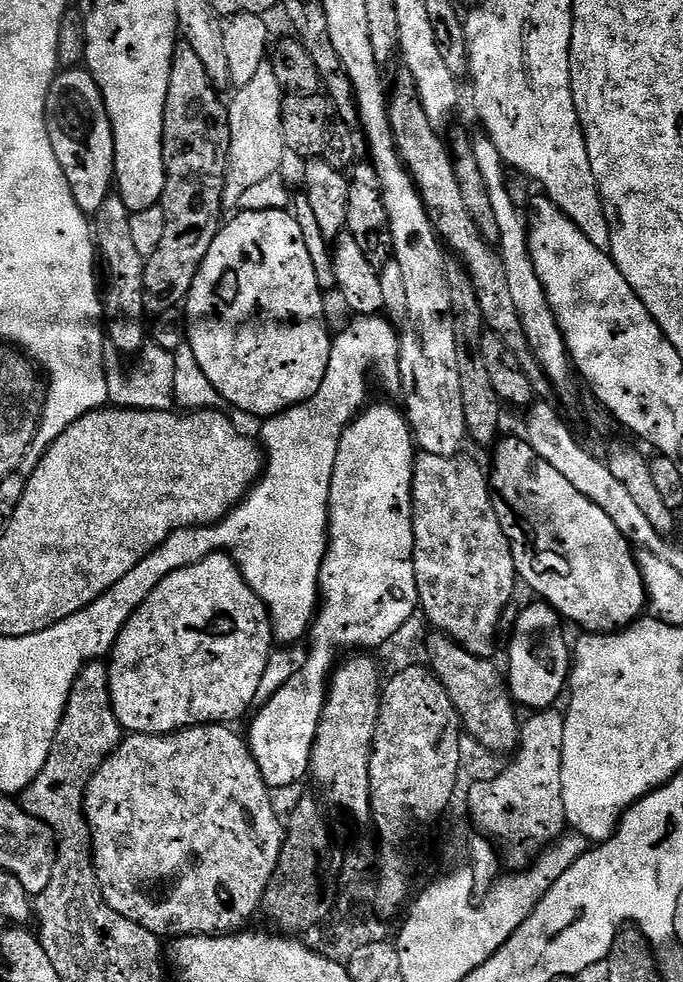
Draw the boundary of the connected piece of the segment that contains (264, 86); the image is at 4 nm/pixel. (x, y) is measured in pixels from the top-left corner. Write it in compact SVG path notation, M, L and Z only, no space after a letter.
M271 63L258 66L258 74L254 74L246 86L236 88L234 94L236 97L227 101L230 150L224 175L224 206L228 210L239 209L242 194L246 194L246 190L252 189L257 182L277 175L286 157L282 138L282 106L286 93L278 78L274 78Z

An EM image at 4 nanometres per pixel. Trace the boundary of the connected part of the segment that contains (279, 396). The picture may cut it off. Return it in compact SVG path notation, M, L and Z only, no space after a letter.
M271 208L261 212L237 211L233 216L236 217L229 224L227 221L214 238L202 266L196 272L194 286L188 291L186 343L193 348L198 365L201 366L203 373L209 378L214 389L218 390L225 405L233 404L240 412L249 412L252 416L267 418L277 416L280 412L293 408L295 404L306 402L314 394L318 394L318 390L322 386L322 378L326 378L326 366L330 366L333 333L328 332L328 324L324 321L324 299L326 296L318 286L317 275L310 260L309 251L306 250L301 227L298 226L293 213L283 208Z

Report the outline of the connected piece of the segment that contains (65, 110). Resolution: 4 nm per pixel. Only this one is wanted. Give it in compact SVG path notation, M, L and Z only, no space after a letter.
M87 67L66 68L57 71L46 98L46 126L50 146L58 154L58 166L70 182L74 202L86 214L94 214L108 196L113 195L116 178L116 147L114 130L104 105L98 82L94 82Z

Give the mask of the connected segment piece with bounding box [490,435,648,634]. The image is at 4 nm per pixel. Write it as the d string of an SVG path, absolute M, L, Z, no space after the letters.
M508 436L505 440L503 437L495 445L492 472L490 468L490 488L498 497L496 513L514 554L517 577L523 583L525 580L540 595L537 597L549 604L569 625L577 624L585 633L607 634L635 624L645 611L648 591L644 589L633 545L600 507L594 506L590 498L578 494L578 490L574 490L574 486L546 462L546 458L529 446L527 439L517 436Z

